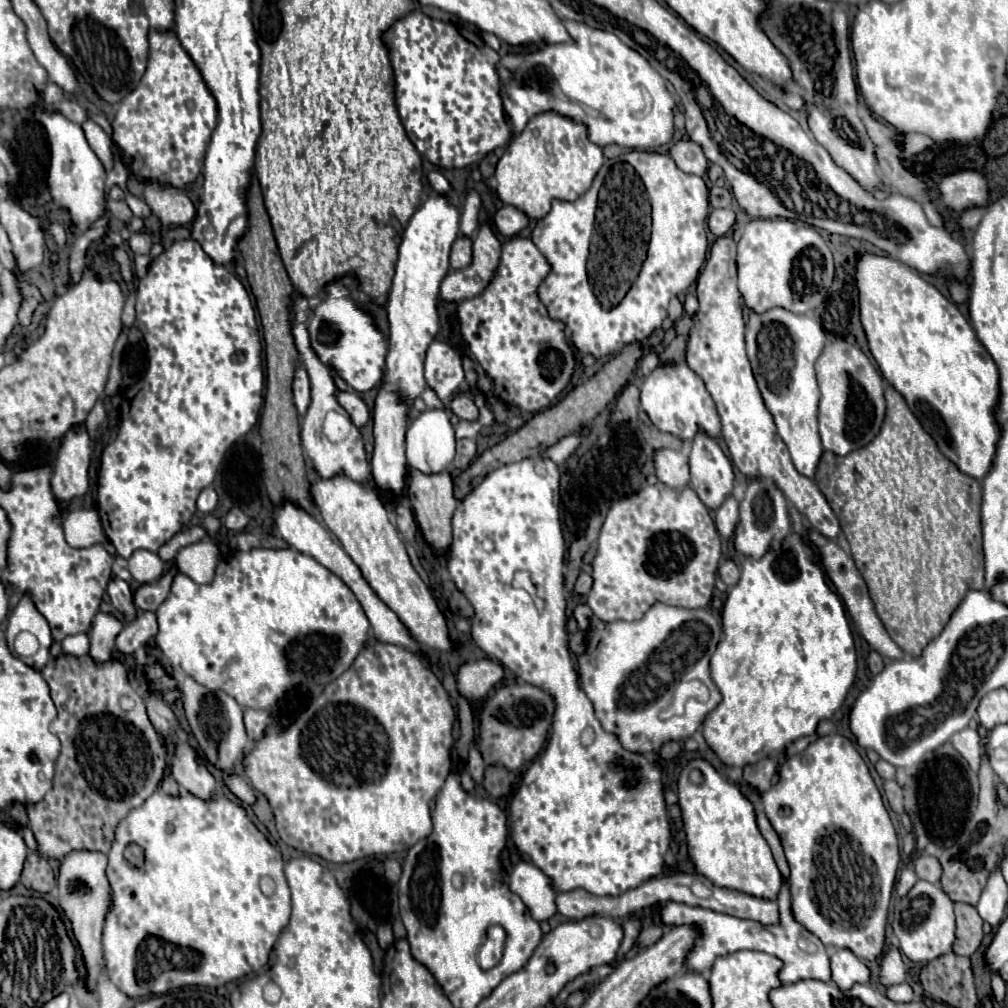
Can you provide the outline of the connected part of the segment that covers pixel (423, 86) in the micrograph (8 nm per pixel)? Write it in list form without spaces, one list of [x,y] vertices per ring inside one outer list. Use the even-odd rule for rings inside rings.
[[[420,9],[396,19],[388,31],[382,35],[388,47],[388,57],[394,73],[394,101],[404,125],[404,131],[412,145],[422,153],[432,165],[442,169],[460,169],[480,161],[486,153],[510,141],[510,127],[504,115],[500,99],[500,79],[496,71],[498,53],[490,49],[480,35],[462,29],[452,23],[430,19]]]

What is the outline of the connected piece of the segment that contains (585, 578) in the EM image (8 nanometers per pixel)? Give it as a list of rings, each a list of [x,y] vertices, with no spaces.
[[[580,573],[576,585],[574,585],[574,593],[576,595],[586,595],[592,589],[592,577],[588,573]]]

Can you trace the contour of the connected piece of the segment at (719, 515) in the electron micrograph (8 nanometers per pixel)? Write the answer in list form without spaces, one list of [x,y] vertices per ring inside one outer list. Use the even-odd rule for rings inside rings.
[[[730,495],[718,509],[716,509],[716,517],[714,517],[716,529],[718,533],[728,539],[734,533],[734,527],[738,523],[738,499],[734,495]]]

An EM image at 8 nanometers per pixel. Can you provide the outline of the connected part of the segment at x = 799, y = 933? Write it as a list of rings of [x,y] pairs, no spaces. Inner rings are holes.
[[[782,882],[780,887],[780,923],[778,925],[760,925],[750,919],[738,919],[734,915],[724,915],[718,911],[702,909],[702,907],[688,907],[684,903],[662,903],[660,905],[660,921],[666,927],[678,927],[678,925],[690,925],[696,929],[694,947],[686,955],[686,969],[688,971],[700,971],[702,975],[708,975],[712,969],[716,957],[726,957],[730,953],[750,949],[750,951],[764,951],[768,955],[774,955],[782,961],[782,969],[778,971],[778,979],[782,983],[796,983],[800,979],[818,979],[818,981],[830,981],[830,959],[820,943],[818,937],[814,937],[810,931],[806,931],[796,919],[792,917],[791,896],[789,884]],[[800,939],[806,939],[814,945],[814,951],[804,951],[798,943]]]

